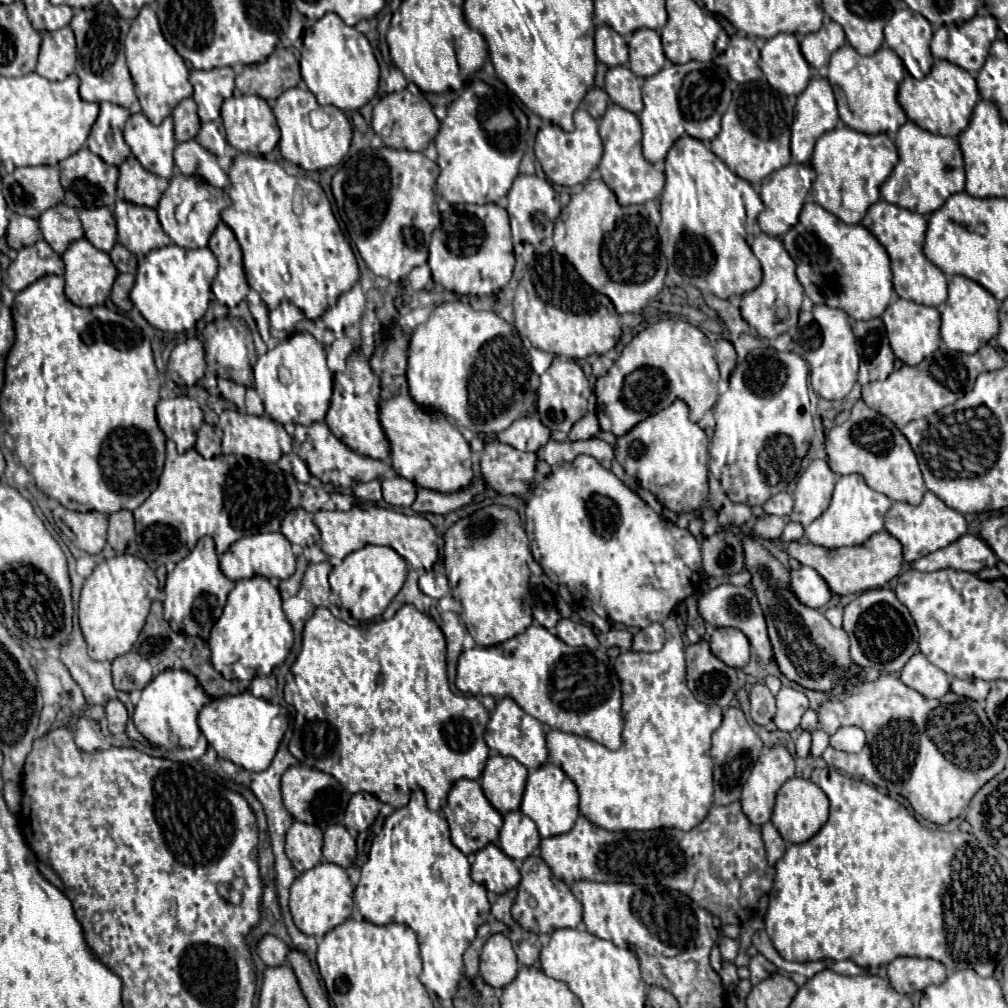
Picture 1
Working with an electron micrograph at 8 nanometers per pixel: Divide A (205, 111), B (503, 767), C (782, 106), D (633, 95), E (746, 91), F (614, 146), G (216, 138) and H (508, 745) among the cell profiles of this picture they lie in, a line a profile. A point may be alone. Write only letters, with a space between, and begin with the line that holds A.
A
B
C E
D
F
G
H

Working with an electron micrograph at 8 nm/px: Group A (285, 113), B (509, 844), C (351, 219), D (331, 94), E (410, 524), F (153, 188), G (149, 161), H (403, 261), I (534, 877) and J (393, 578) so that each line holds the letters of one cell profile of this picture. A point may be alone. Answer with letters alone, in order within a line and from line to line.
A
B
C H
D
E
F
G
I
J

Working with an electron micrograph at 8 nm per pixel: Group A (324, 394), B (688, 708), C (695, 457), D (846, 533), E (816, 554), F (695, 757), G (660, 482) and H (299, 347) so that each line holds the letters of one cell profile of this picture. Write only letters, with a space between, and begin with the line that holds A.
A H
B F
C G
D
E

